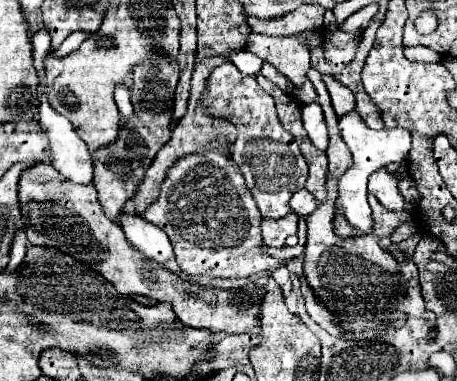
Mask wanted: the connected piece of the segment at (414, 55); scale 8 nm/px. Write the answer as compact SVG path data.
M415 46L415 48L405 48L405 58L411 62L441 62L441 54L425 48L425 46Z

